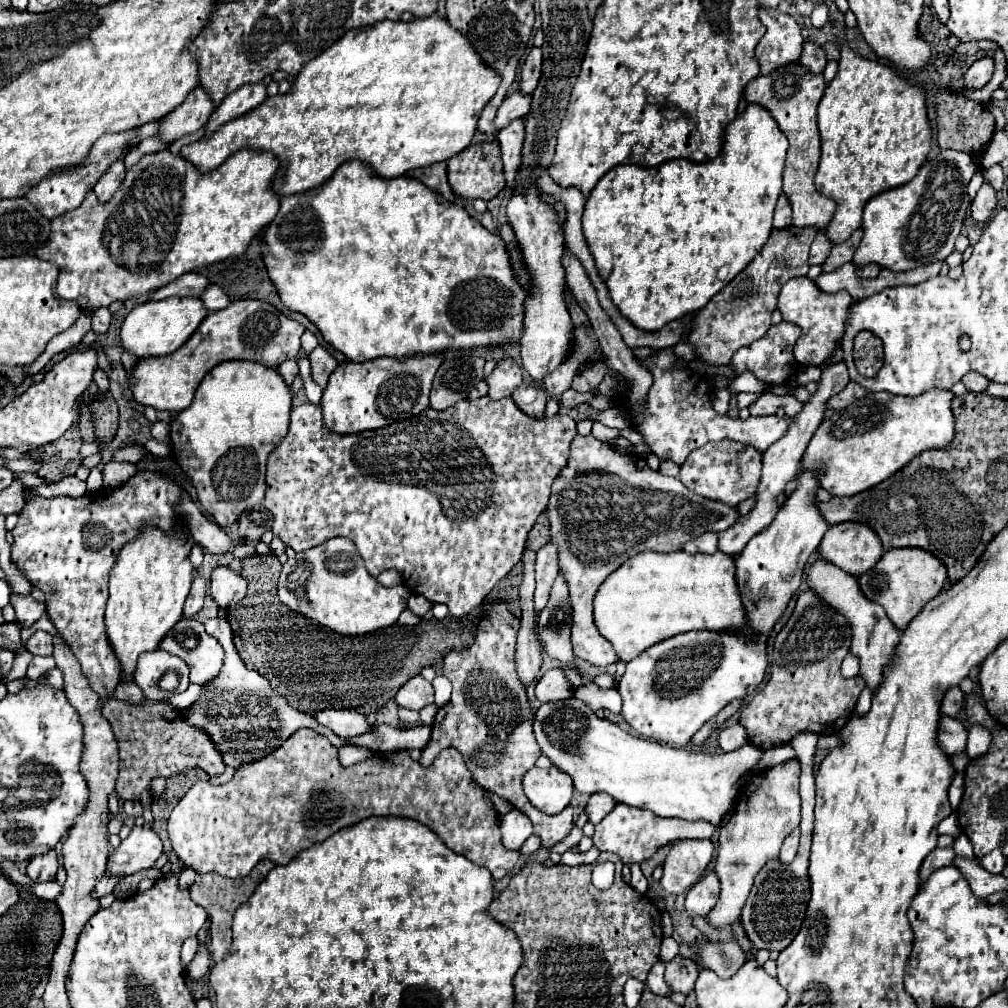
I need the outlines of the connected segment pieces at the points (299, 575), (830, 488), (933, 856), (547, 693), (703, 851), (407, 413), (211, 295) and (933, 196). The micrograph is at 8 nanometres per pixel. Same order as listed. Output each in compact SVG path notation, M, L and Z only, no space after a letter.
M334 537L284 563L278 581L278 597L284 605L292 607L292 611L310 615L310 619L318 619L318 623L340 635L364 635L396 623L406 609L410 589L406 585L392 589L380 585L368 575L358 549L348 539Z
M948 389L926 391L918 397L902 397L902 395L892 395L886 391L868 393L856 399L854 403L850 403L850 407L836 411L830 419L820 423L802 459L802 469L820 469L824 465L822 467L824 475L820 477L820 483L828 493L838 497L858 495L870 487L876 487L878 483L886 481L888 477L904 469L920 453L928 449L946 449L952 443L954 431L956 431L952 399L954 399L954 393Z
M936 847L936 849L924 859L924 863L922 863L922 867L920 867L920 881L924 883L936 869L946 867L946 865L952 865L954 857L956 857L956 855L954 855L954 851L952 851L950 847L944 847L944 849Z
M550 669L538 679L534 691L540 703L552 703L552 701L562 701L572 697L570 691L574 689L560 669Z
M708 839L678 841L664 861L664 875L660 885L666 893L674 895L688 891L704 875L712 855L714 843Z
M442 355L426 359L374 359L364 363L342 363L330 375L322 395L322 417L328 431L338 435L380 429L428 409L428 393Z
M210 285L210 291L206 291L206 295L202 297L202 303L204 303L204 307L208 311L216 311L216 309L228 307L230 299L228 299L228 295L218 285Z
M944 149L938 157L926 161L910 183L874 195L864 207L864 237L854 255L854 263L858 267L878 263L886 269L910 271L944 261L954 251L954 241L964 225L970 207L966 187L976 169L978 161L972 155Z

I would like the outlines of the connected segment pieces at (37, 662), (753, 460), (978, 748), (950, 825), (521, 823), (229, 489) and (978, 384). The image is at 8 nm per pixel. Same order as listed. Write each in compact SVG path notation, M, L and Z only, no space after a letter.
M53 656L36 657L30 665L28 665L28 679L38 679L40 675L44 675L46 671L50 671L54 667Z
M722 439L718 443L706 443L698 451L694 451L680 467L680 481L690 491L706 499L724 503L728 507L738 507L742 501L750 499L756 493L760 471L762 471L762 451L746 443Z
M972 725L972 727L968 729L968 747L966 747L968 759L974 759L974 757L978 757L978 755L984 755L984 753L990 749L992 739L994 739L994 733L990 733L988 727Z
M952 812L951 815L939 823L937 827L939 835L950 835L956 837L961 832L961 828L958 823L958 817L956 812Z
M512 809L500 817L500 833L502 833L502 845L508 851L518 851L524 841L532 835L532 823L530 819L526 819L522 811Z
M226 361L214 367L202 379L192 405L176 417L174 429L170 429L172 457L194 483L202 509L220 527L230 527L248 507L258 505L264 499L266 457L286 437L290 409L292 409L290 387L284 383L276 369L268 369L262 367L260 363L250 361Z
M970 371L970 373L966 373L966 375L962 377L962 383L966 385L966 389L968 389L968 391L982 393L982 391L988 387L988 383L990 383L990 381L988 381L984 375Z

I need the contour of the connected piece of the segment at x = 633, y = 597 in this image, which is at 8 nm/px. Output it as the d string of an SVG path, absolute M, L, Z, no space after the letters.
M644 551L642 555L636 555L634 559L626 561L598 589L598 595L594 599L596 627L614 645L614 649L622 661L632 661L648 647L652 647L660 641L666 641L674 635L688 633L688 631L700 631L700 629L728 631L734 635L742 635L744 639L754 639L756 637L754 629L748 623L746 609L744 609L742 597L738 593L734 567L736 567L734 559L722 551L716 551L712 555L708 555L708 553L690 555L686 551L676 551L676 553Z

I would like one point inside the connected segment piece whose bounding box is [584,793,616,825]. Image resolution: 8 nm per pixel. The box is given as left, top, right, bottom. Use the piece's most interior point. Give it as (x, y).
(599, 805)

